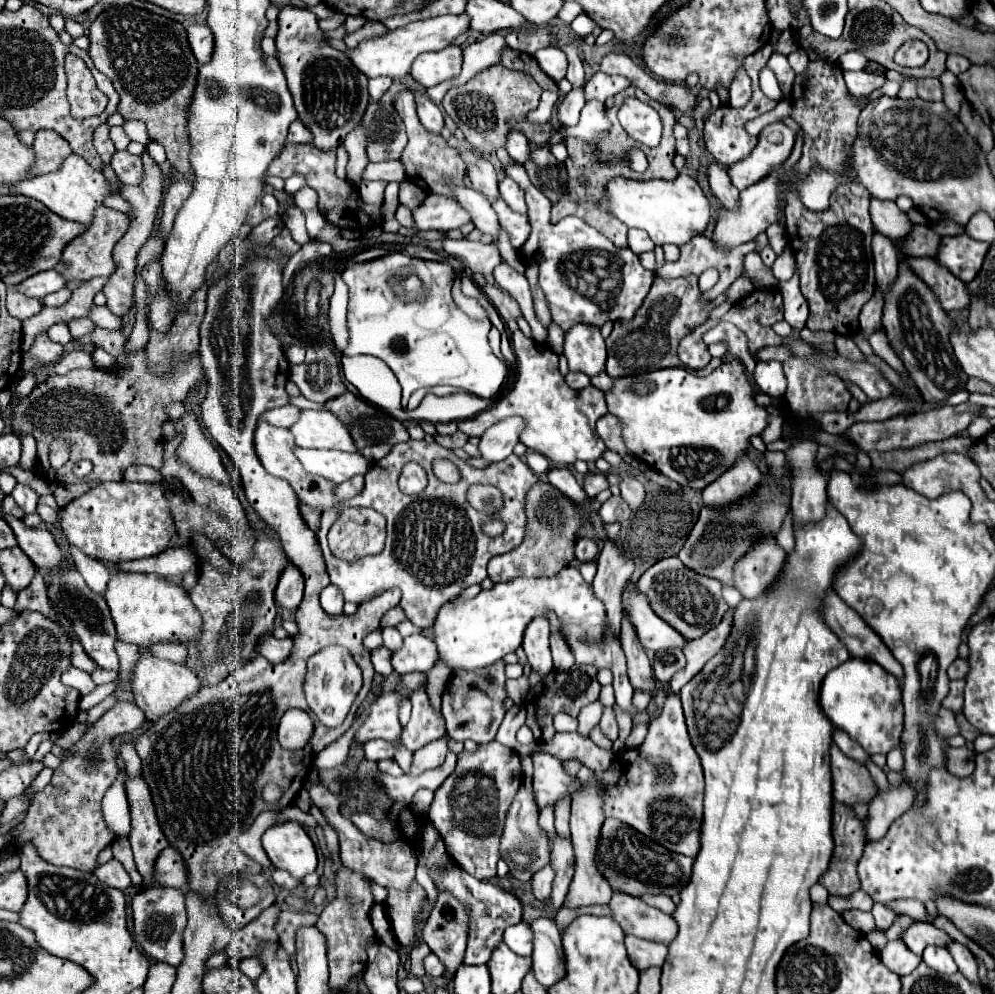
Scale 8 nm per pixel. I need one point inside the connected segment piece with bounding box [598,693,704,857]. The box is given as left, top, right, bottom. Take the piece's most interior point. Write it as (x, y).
(671, 813)

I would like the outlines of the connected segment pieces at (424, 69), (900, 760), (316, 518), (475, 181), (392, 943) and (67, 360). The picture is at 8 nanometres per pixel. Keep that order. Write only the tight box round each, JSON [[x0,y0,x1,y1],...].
[[410,45,462,87],[888,745,904,771],[300,505,320,531],[468,157,500,201],[370,905,400,953],[54,349,94,373]]

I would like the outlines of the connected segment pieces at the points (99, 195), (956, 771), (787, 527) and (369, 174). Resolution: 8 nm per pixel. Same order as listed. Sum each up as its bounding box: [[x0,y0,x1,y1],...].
[[12,153,116,225],[948,747,974,777],[776,509,794,553],[362,161,408,183]]

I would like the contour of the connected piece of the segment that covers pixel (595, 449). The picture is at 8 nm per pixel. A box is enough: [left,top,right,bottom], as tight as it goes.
[458,331,608,465]

